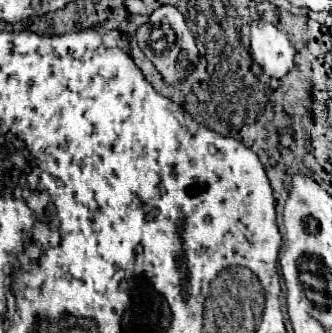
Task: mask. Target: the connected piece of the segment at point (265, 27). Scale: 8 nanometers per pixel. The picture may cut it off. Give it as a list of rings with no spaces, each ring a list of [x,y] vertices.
[[[257,20],[251,24],[251,54],[267,76],[283,78],[293,68],[295,48],[271,22]]]

